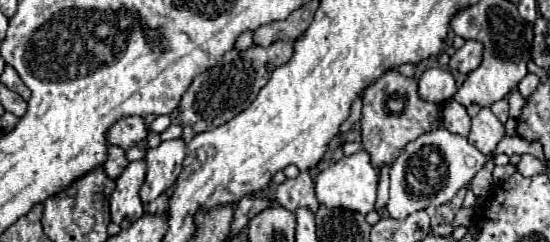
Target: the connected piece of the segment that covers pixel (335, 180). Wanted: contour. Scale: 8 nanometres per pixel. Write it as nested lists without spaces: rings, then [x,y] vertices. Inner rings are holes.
[[[359,150],[353,156],[343,156],[339,162],[331,164],[321,172],[315,180],[315,194],[317,200],[327,208],[347,208],[365,216],[375,206],[377,184],[379,184],[379,172],[371,166],[369,154],[365,150]]]

